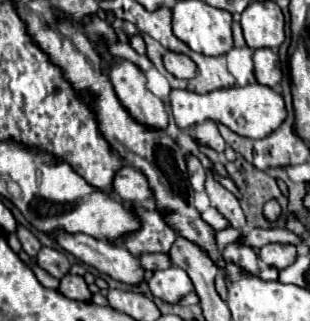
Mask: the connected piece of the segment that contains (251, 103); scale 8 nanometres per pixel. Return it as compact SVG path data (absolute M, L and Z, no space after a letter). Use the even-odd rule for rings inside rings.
M261 84L235 86L235 88L227 88L227 90L215 90L209 94L195 94L189 90L171 90L169 104L171 104L171 112L175 116L175 124L179 128L187 130L189 126L193 126L197 122L215 120L215 122L223 122L227 128L231 128L239 136L247 136L247 138L265 138L267 134L277 130L287 116L281 94L277 94L271 88L261 86Z

